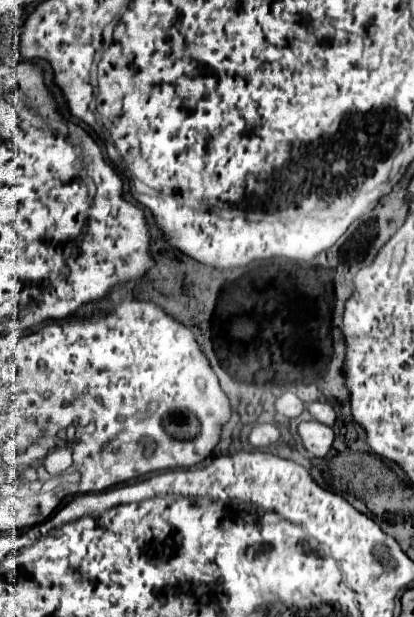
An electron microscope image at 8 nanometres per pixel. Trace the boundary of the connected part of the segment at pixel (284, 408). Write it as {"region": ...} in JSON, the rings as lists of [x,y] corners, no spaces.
{"region":[[[284,393],[276,399],[276,411],[288,419],[298,417],[304,413],[304,401],[294,393]]]}

